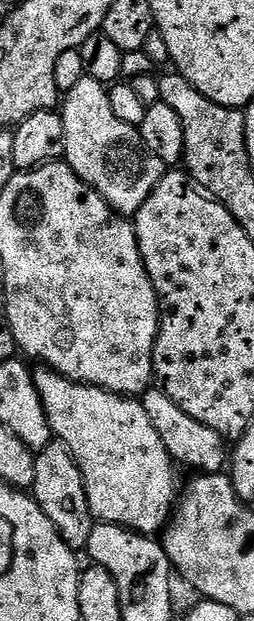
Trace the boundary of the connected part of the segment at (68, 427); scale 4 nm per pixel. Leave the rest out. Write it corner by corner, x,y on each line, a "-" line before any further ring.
40,369
35,372
35,376
53,436
64,443
66,449
70,449
82,473
93,520
128,527
149,537
163,532
178,502
178,467
154,429
153,422
147,417
141,400
127,395
116,395
100,387
91,387
89,383
75,383
73,379
59,375
57,371

